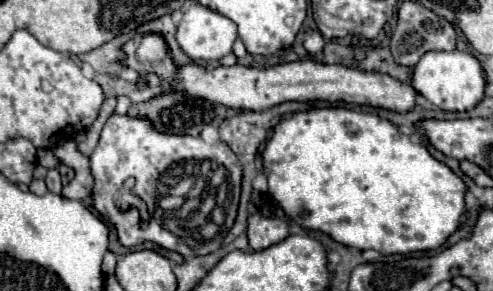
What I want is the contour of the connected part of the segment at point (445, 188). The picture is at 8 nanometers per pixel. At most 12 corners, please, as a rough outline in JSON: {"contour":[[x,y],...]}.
{"contour":[[314,108],[264,148],[302,228],[436,250],[464,180],[372,112]]}

